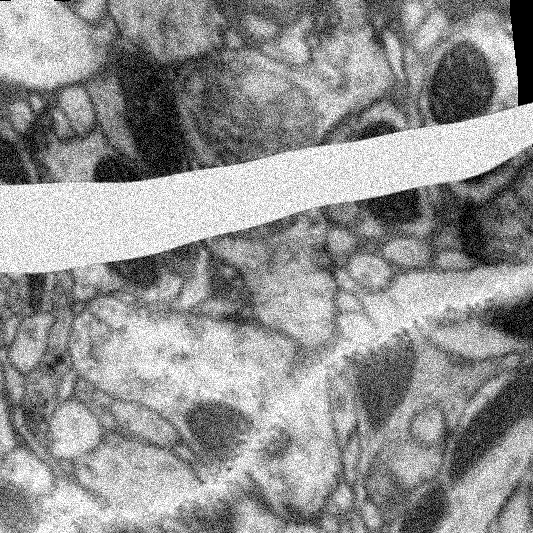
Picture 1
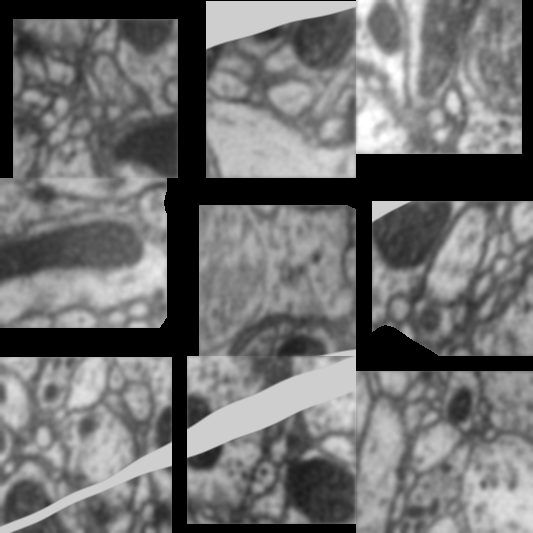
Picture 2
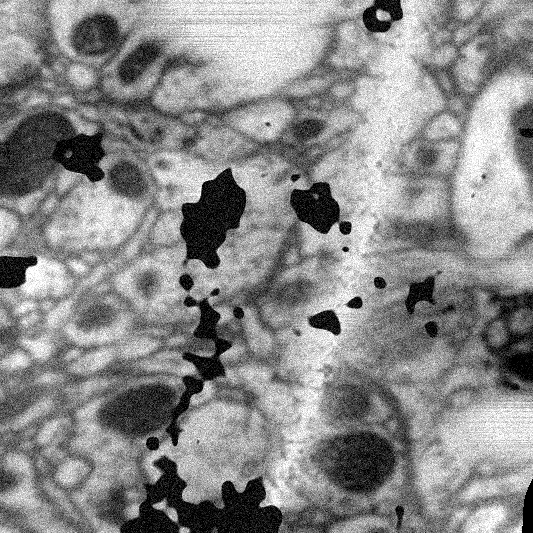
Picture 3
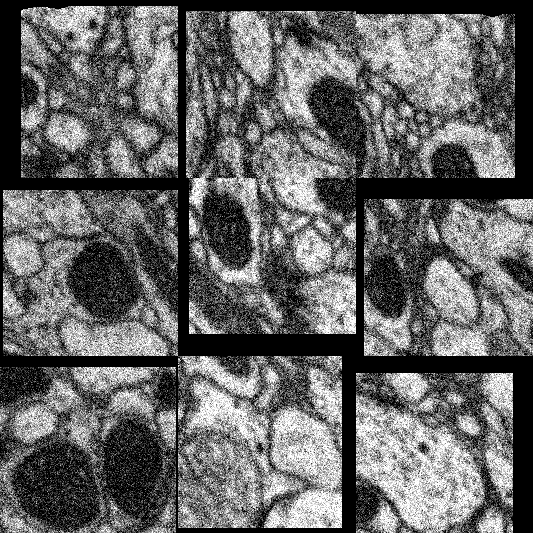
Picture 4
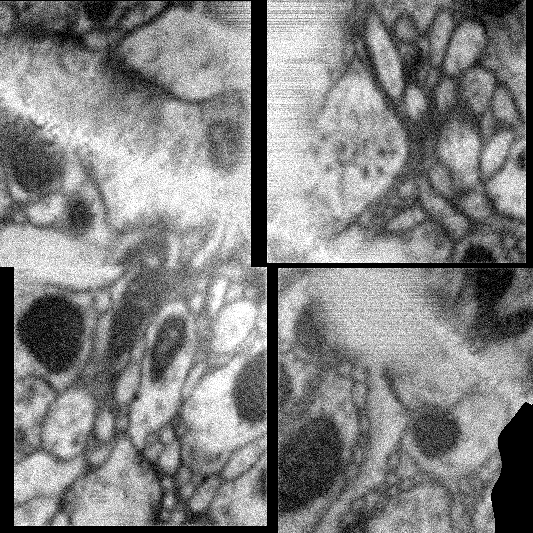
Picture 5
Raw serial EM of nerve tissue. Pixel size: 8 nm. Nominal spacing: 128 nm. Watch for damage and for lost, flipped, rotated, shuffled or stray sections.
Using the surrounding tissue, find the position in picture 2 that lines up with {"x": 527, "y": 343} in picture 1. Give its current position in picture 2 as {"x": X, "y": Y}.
{"x": 82, "y": 202}

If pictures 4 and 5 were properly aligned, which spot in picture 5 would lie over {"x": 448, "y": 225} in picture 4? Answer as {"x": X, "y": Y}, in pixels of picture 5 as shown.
{"x": 389, "y": 385}

